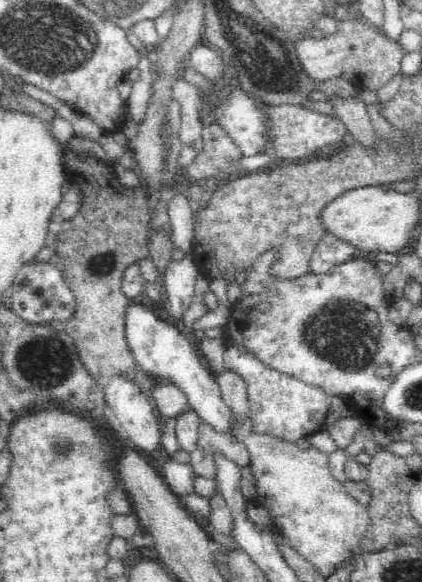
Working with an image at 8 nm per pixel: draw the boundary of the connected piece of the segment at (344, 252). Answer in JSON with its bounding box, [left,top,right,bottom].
[308,232,397,274]

